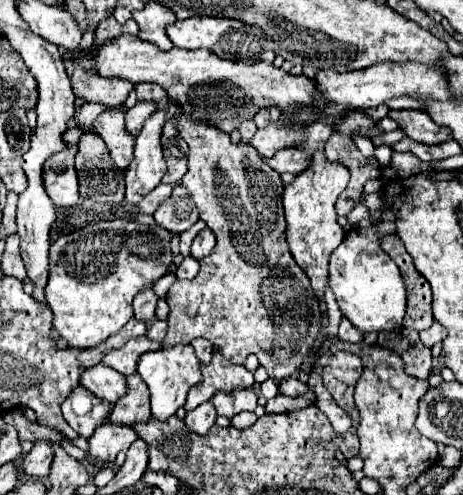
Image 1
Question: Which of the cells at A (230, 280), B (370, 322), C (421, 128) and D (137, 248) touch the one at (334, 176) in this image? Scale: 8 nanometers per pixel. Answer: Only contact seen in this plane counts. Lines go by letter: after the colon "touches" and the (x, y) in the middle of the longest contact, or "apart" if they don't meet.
A: touches (291, 252)
B: touches (329, 260)
C: apart
D: apart

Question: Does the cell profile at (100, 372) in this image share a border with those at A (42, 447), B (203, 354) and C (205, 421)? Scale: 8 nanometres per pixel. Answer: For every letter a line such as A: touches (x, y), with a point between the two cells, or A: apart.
A: apart
B: apart
C: apart

